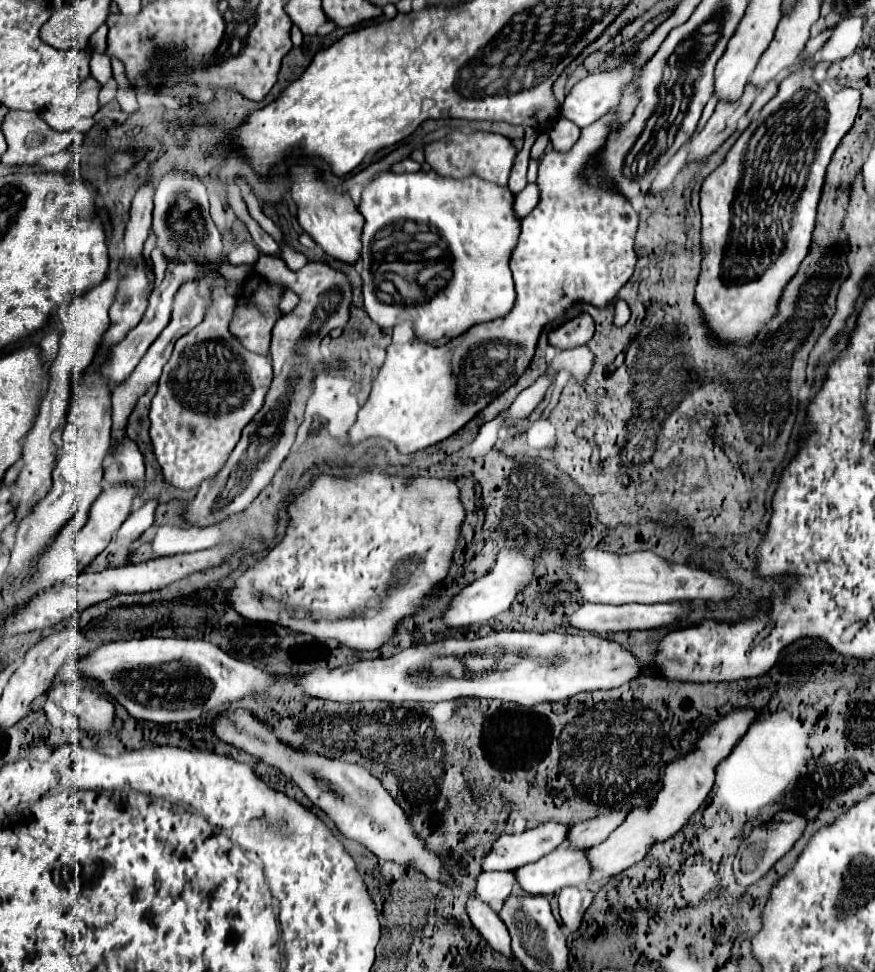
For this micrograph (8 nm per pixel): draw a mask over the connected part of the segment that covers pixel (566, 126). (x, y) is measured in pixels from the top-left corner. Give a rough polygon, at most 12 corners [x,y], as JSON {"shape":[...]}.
{"shape":[[565,117],[549,127],[551,145],[569,151],[579,137],[579,127]]}

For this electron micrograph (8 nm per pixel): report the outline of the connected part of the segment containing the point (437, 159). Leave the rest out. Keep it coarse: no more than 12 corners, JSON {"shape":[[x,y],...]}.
{"shape":[[453,129],[423,147],[443,177],[505,187],[517,149],[489,131]]}

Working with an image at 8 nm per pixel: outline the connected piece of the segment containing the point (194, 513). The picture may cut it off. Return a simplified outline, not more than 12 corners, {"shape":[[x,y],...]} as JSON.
{"shape":[[321,261],[257,273],[299,295],[273,327],[273,381],[185,519],[243,511],[285,461],[351,283]]}

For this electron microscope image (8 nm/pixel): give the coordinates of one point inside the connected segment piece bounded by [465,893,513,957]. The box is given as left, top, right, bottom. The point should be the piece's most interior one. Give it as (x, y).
(487, 922)

